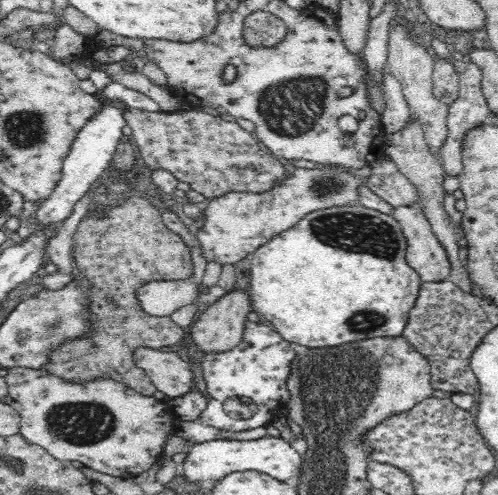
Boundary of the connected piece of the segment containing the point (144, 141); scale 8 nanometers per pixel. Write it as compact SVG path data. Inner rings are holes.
M200 108L178 110L176 114L130 110L126 122L138 146L138 154L146 172L172 174L180 184L188 184L208 202L226 198L228 194L268 194L288 182L292 168L286 160L264 152L258 138L236 122L214 118Z

